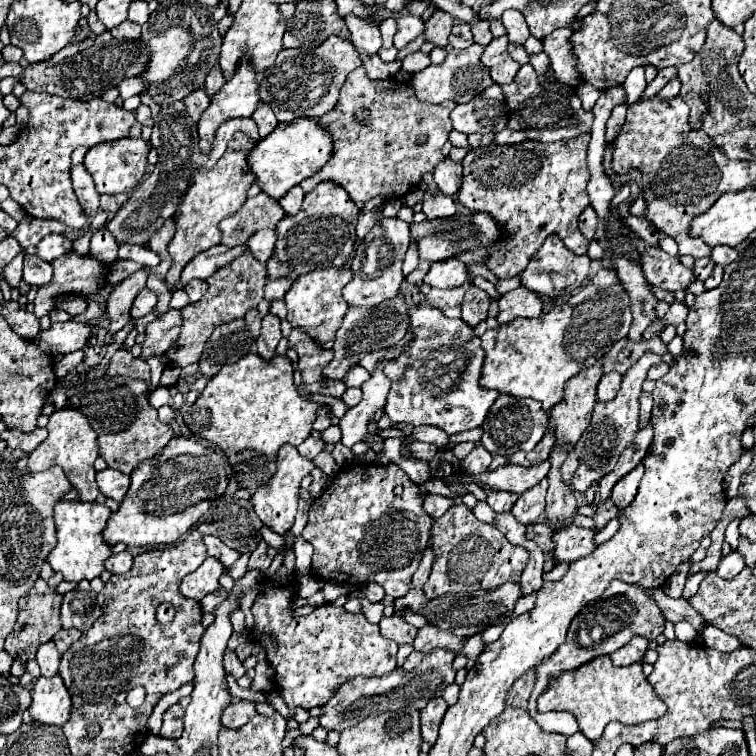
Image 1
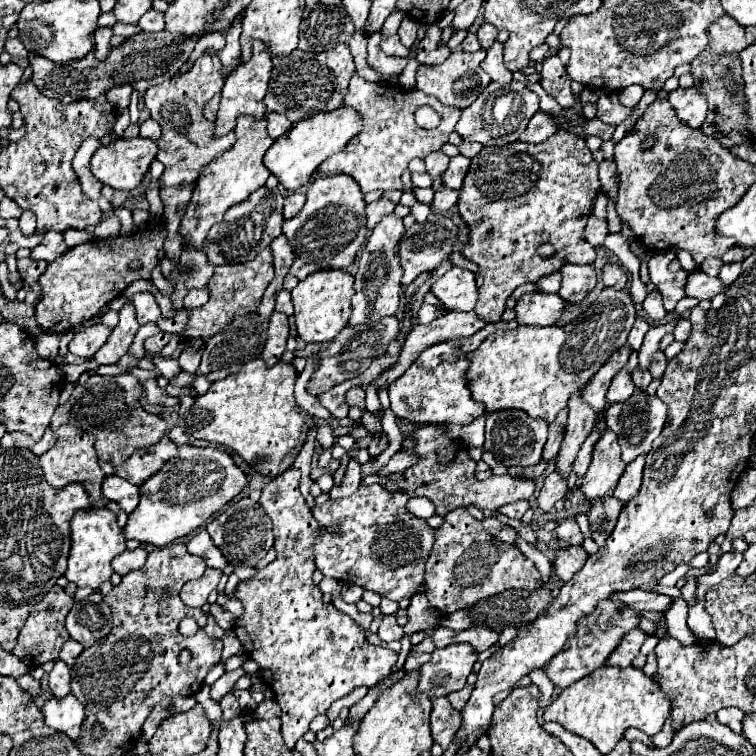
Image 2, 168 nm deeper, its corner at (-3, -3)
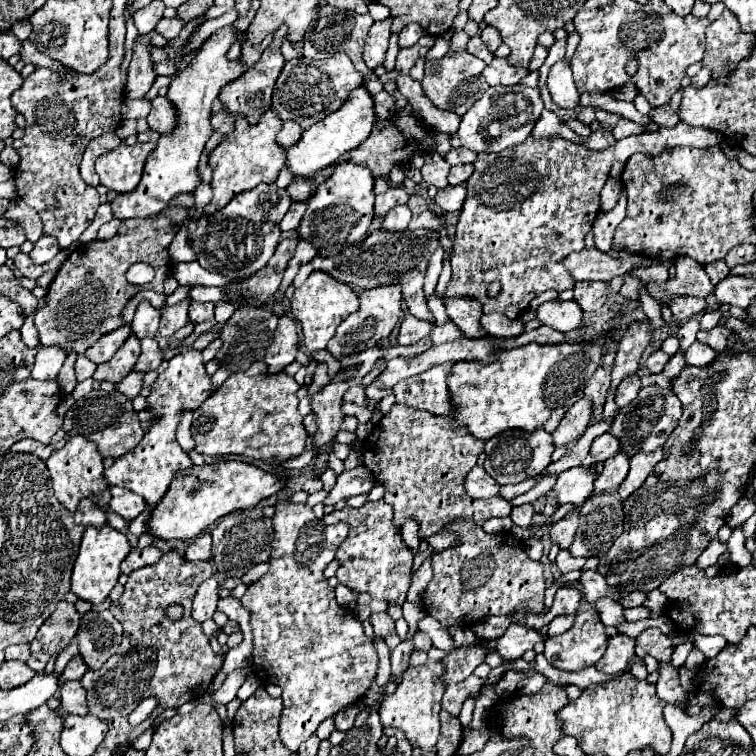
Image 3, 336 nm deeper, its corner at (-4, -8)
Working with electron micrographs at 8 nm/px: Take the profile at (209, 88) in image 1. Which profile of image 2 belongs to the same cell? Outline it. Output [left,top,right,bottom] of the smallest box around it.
[218,17,242,67]

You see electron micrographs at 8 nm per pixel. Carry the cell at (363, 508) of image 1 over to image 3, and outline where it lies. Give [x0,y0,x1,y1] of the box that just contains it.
[321,502,415,604]

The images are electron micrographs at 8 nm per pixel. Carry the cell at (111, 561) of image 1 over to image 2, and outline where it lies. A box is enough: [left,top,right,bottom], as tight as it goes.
[112,547,148,575]

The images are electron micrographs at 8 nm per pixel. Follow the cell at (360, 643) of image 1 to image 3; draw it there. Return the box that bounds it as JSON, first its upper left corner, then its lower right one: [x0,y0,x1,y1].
[241,500,379,752]

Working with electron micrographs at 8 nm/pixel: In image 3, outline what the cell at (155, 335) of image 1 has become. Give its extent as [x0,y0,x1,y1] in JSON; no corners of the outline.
[135,338,163,372]

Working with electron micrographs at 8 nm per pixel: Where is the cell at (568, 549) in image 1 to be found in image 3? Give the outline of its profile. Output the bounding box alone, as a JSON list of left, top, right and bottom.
[551,510,577,548]

